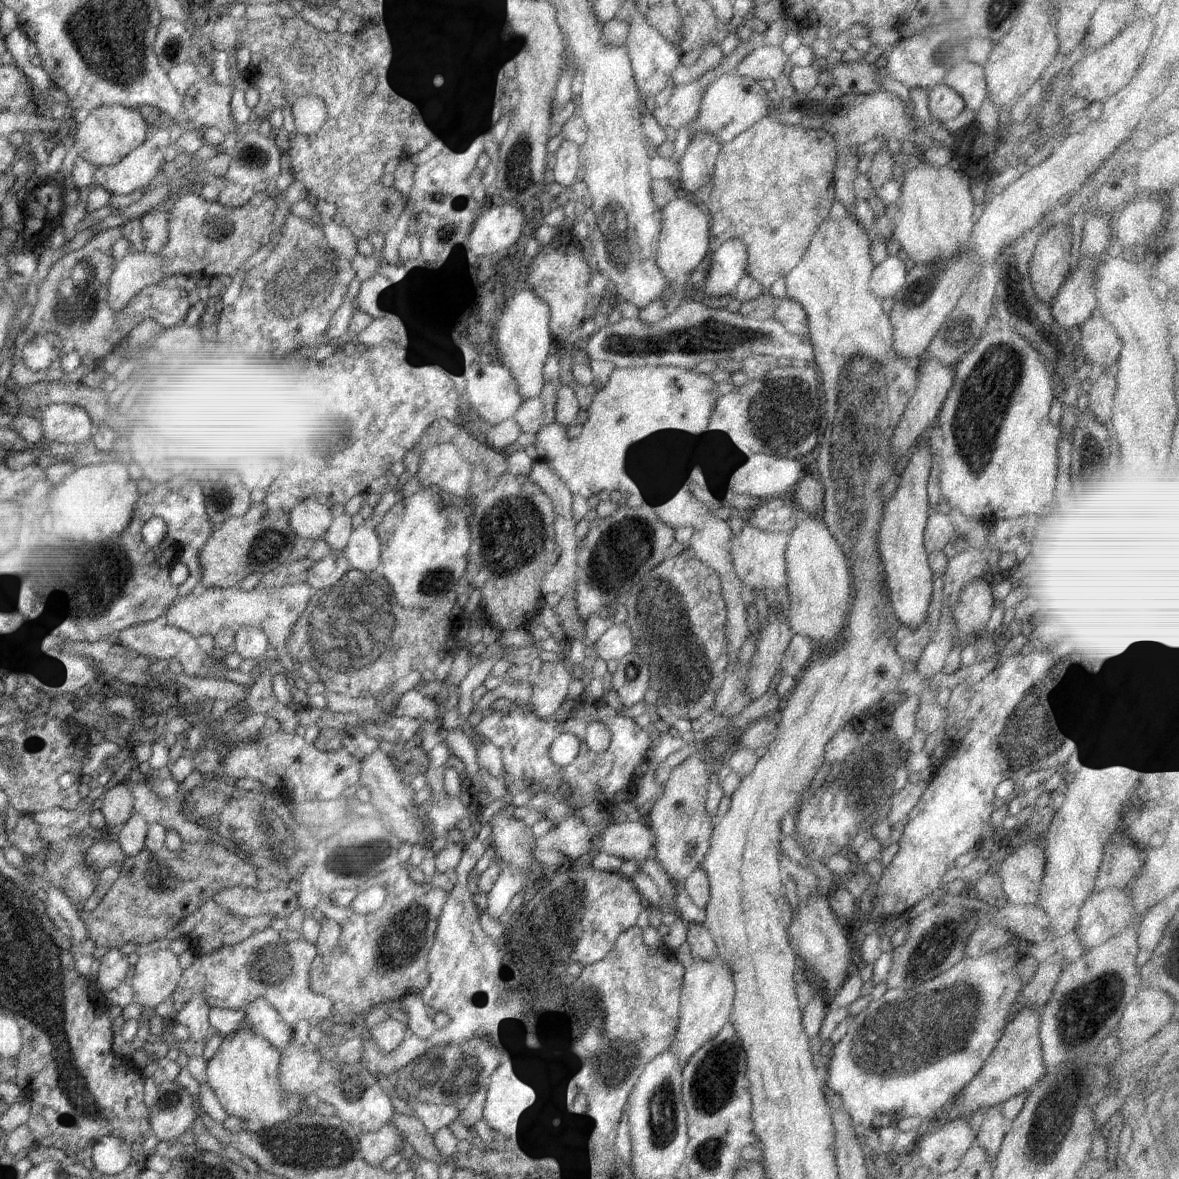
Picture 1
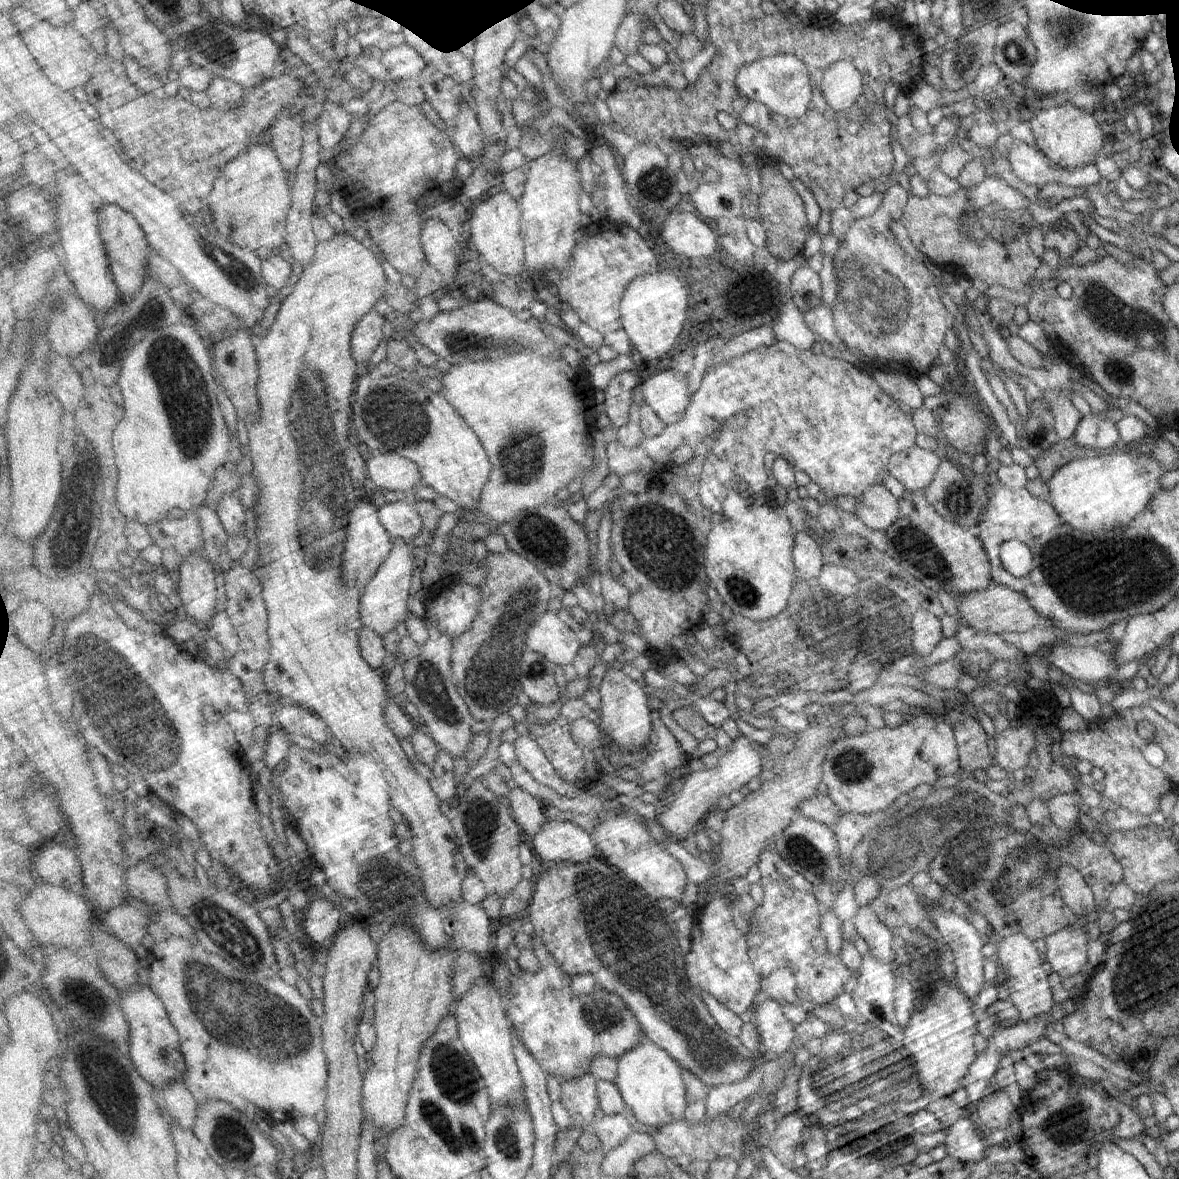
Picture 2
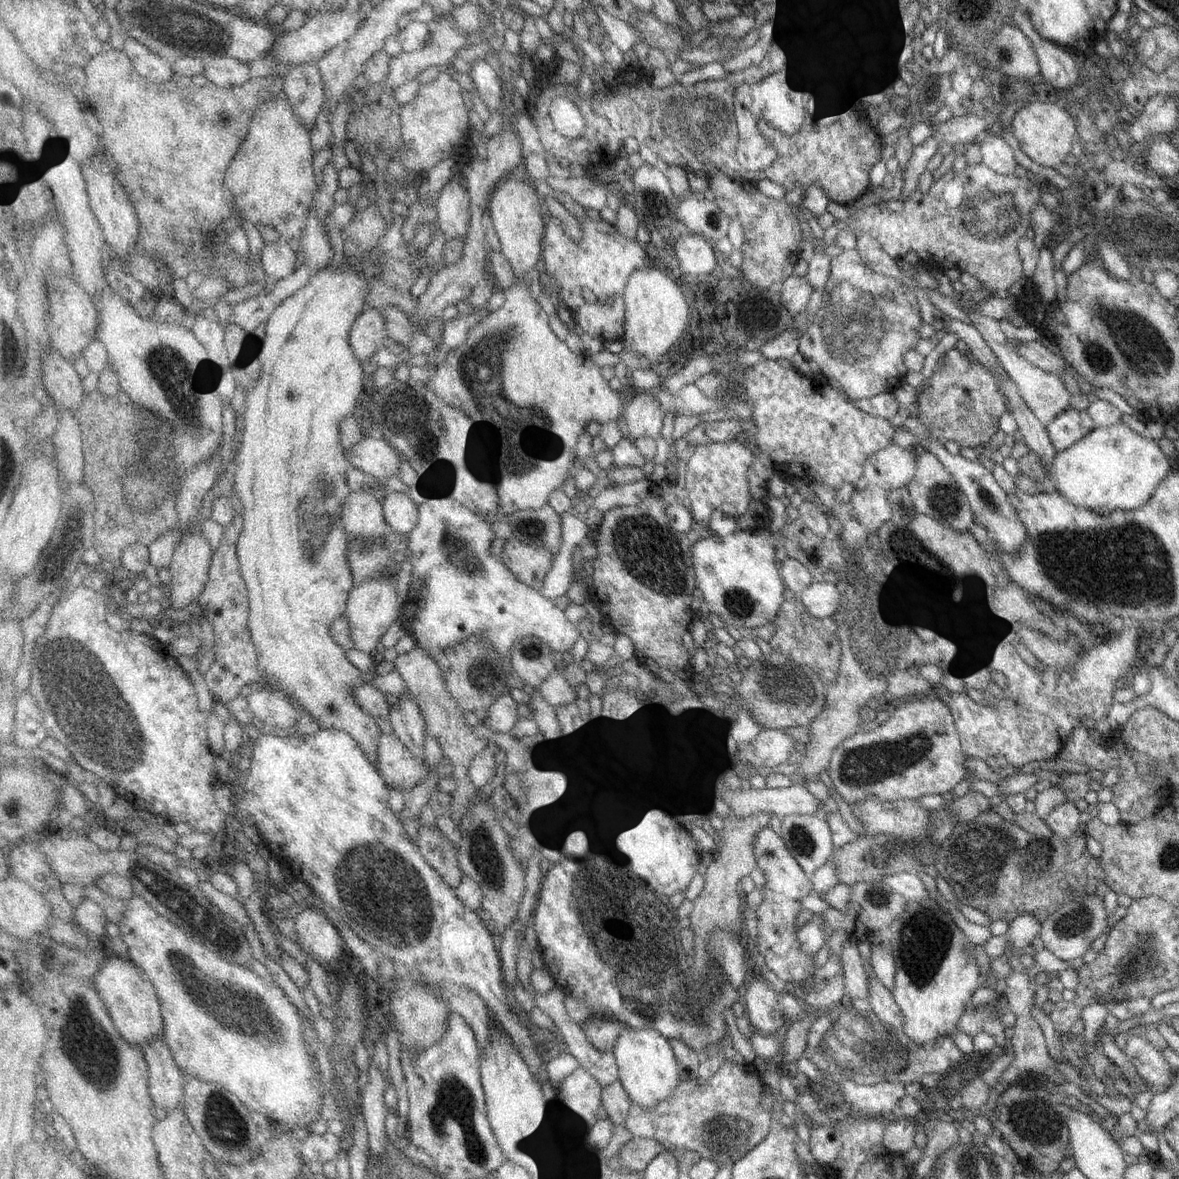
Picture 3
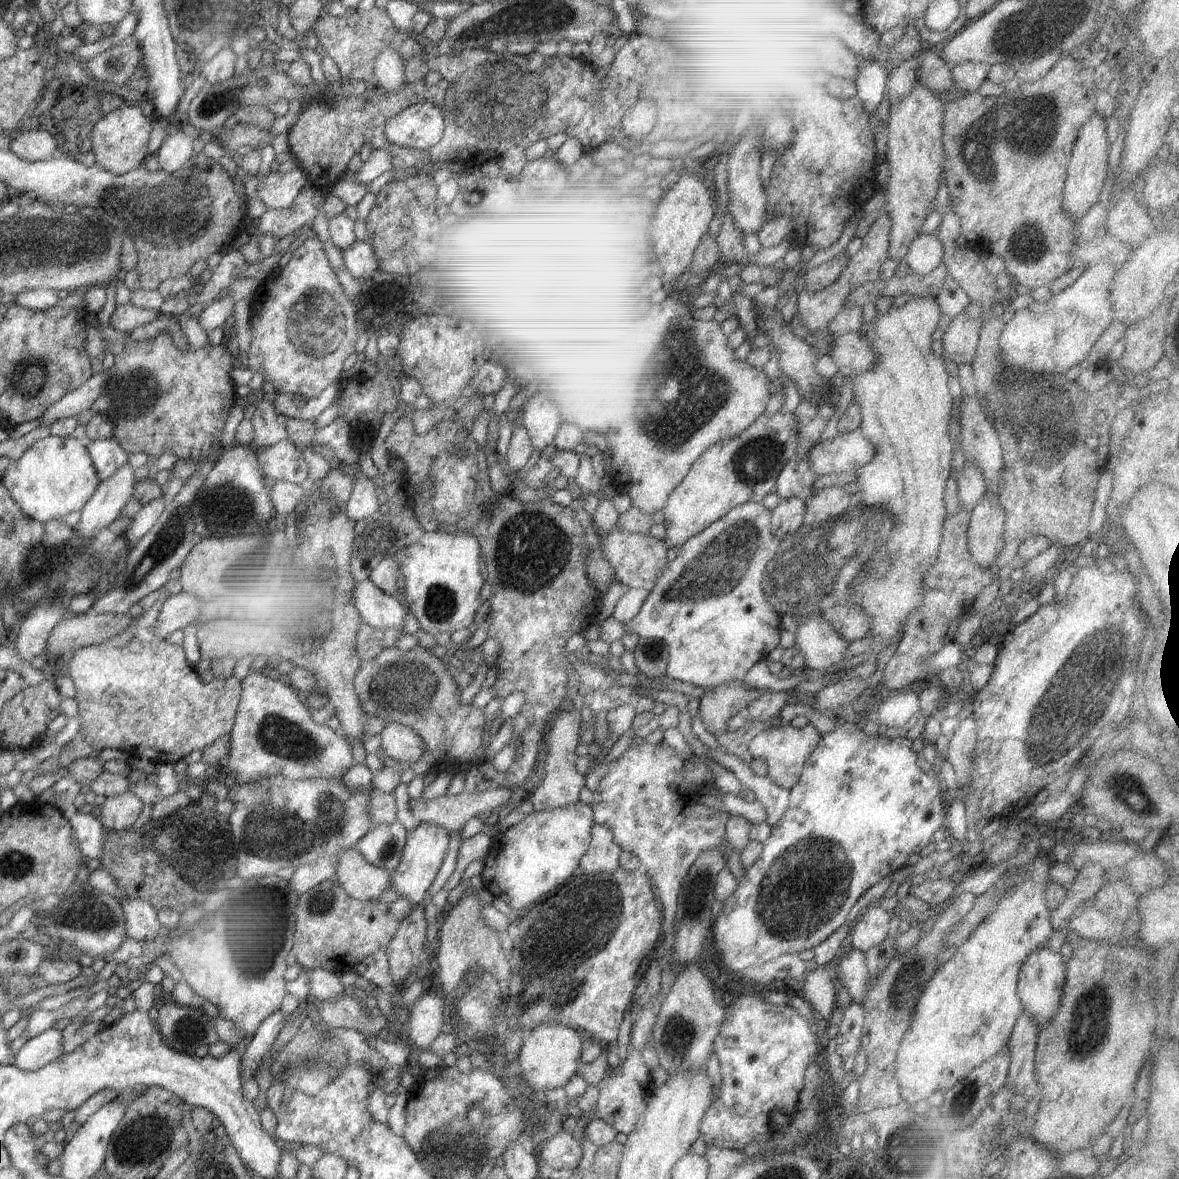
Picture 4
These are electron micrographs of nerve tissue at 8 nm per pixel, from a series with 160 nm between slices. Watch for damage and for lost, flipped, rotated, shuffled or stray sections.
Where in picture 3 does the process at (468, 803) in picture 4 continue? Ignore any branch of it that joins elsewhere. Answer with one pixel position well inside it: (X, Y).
(795, 800)

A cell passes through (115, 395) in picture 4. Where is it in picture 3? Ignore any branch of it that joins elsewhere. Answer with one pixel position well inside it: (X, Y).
(959, 403)

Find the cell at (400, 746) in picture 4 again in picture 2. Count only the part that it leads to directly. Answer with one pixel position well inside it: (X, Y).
(698, 795)

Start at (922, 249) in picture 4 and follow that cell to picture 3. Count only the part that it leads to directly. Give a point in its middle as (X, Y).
(278, 260)

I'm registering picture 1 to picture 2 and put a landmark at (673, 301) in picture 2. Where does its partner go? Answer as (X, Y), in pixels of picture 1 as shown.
(505, 301)

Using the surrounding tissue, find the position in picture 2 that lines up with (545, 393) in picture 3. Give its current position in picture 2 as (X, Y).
(544, 394)

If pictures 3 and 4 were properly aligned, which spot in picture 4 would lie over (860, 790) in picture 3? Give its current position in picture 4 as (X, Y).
(326, 791)

